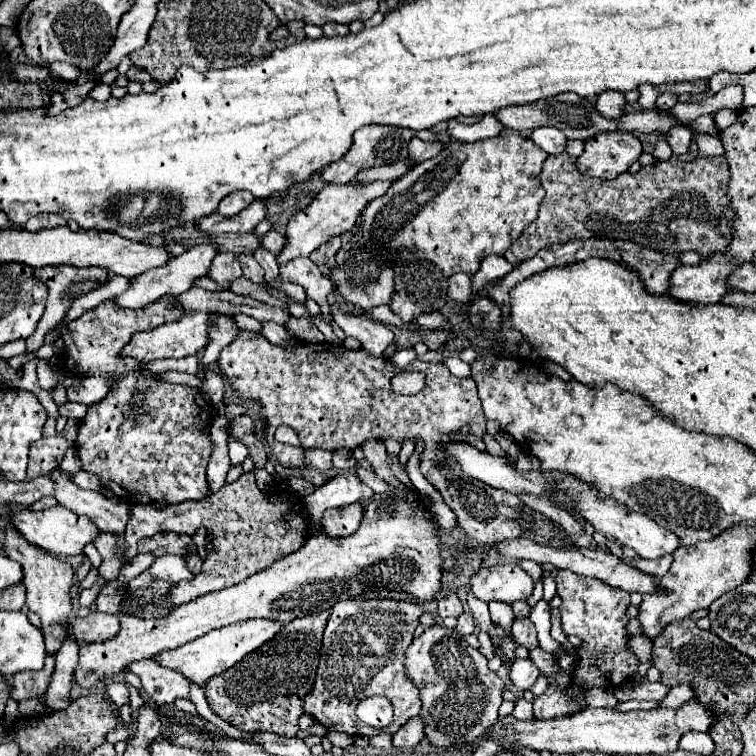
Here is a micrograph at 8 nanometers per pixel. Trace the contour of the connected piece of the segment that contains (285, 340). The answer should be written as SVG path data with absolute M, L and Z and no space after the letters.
M273 321L263 322L260 333L274 345L282 345L285 349L293 349L294 342L290 340L290 337L283 325L279 325Z

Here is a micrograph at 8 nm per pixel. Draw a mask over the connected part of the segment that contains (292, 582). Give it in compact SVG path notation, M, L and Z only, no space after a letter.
M408 489L408 503L400 501L400 507L398 507L396 497L392 497L392 495L374 495L364 511L362 525L356 533L352 533L348 537L338 537L338 539L330 539L324 533L318 533L318 535L310 537L306 541L306 545L302 545L302 549L274 561L268 569L250 575L246 581L242 581L238 585L232 585L222 591L206 593L194 601L188 601L186 605L176 607L164 619L138 619L138 617L122 615L118 607L123 600L124 590L116 589L115 585L113 587L108 585L106 589L100 591L100 595L96 597L96 603L98 603L100 611L114 613L120 617L121 629L112 639L104 642L84 643L80 646L80 661L74 671L74 679L80 687L90 689L100 679L108 679L108 677L116 677L118 673L124 673L124 669L134 661L150 659L160 651L184 645L186 641L202 637L214 629L234 625L240 621L248 621L248 619L270 619L270 621L278 621L284 625L284 623L294 621L296 617L330 609L332 605L336 605L342 599L372 597L374 593L384 591L384 589L408 591L414 597L418 597L418 601L430 601L440 591L440 579L442 579L442 569L440 569L442 559L440 559L440 545L438 545L440 541L434 533L436 527L438 527L438 523L436 523L434 515L422 503L418 505L418 495L414 489Z

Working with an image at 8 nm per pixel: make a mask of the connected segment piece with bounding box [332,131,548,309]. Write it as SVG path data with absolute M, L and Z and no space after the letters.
M502 131L496 137L476 143L450 141L440 155L418 163L412 171L394 181L386 195L378 197L364 209L362 223L358 225L358 231L352 233L352 241L344 243L336 255L338 267L332 271L336 291L346 301L364 309L388 305L394 291L392 253L406 247L414 251L426 251L428 261L436 263L444 277L454 273L476 273L484 257L504 255L512 241L520 237L522 229L538 217L540 203L546 195L540 183L546 157L548 153L542 153L542 149L538 149L530 137L510 131Z

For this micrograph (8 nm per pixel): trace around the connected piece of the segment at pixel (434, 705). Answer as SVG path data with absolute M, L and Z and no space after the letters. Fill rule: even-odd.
M436 625L428 627L406 649L406 675L420 691L420 719L424 723L424 737L436 749L454 745L470 745L476 737L498 723L498 707L506 689L504 681L488 669L488 659L472 649L454 629ZM454 691L454 699L440 699Z

